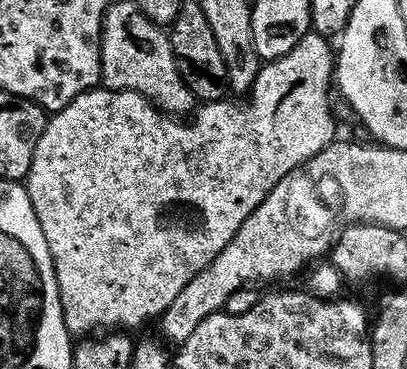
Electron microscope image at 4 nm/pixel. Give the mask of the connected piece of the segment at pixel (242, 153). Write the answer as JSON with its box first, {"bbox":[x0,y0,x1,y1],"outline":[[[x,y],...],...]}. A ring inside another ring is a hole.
{"bbox":[26,30,337,338],"outline":[[[309,30],[286,54],[277,60],[269,60],[261,67],[258,78],[254,78],[252,91],[247,93],[248,104],[235,104],[232,98],[210,100],[201,103],[195,109],[193,118],[177,118],[167,112],[155,108],[146,97],[137,92],[119,92],[113,88],[97,86],[89,92],[78,94],[60,112],[49,115],[48,125],[42,130],[42,138],[38,138],[38,146],[34,146],[34,158],[30,162],[30,170],[26,177],[26,187],[30,194],[30,202],[34,206],[34,214],[38,218],[38,226],[42,226],[42,234],[46,234],[46,246],[52,255],[52,265],[58,286],[58,298],[62,306],[62,318],[66,322],[69,333],[76,338],[88,338],[93,334],[103,333],[105,330],[132,330],[147,320],[155,321],[174,302],[174,297],[180,293],[182,286],[190,282],[198,270],[210,266],[214,258],[238,234],[238,226],[254,214],[254,210],[290,174],[290,170],[301,168],[314,154],[318,154],[327,144],[337,139],[336,120],[332,117],[332,100],[328,95],[334,92],[334,48],[330,45],[329,37],[319,36],[317,32]],[[175,204],[185,204],[196,211],[196,221],[193,224],[183,224],[172,216],[167,216],[168,208]]]}

